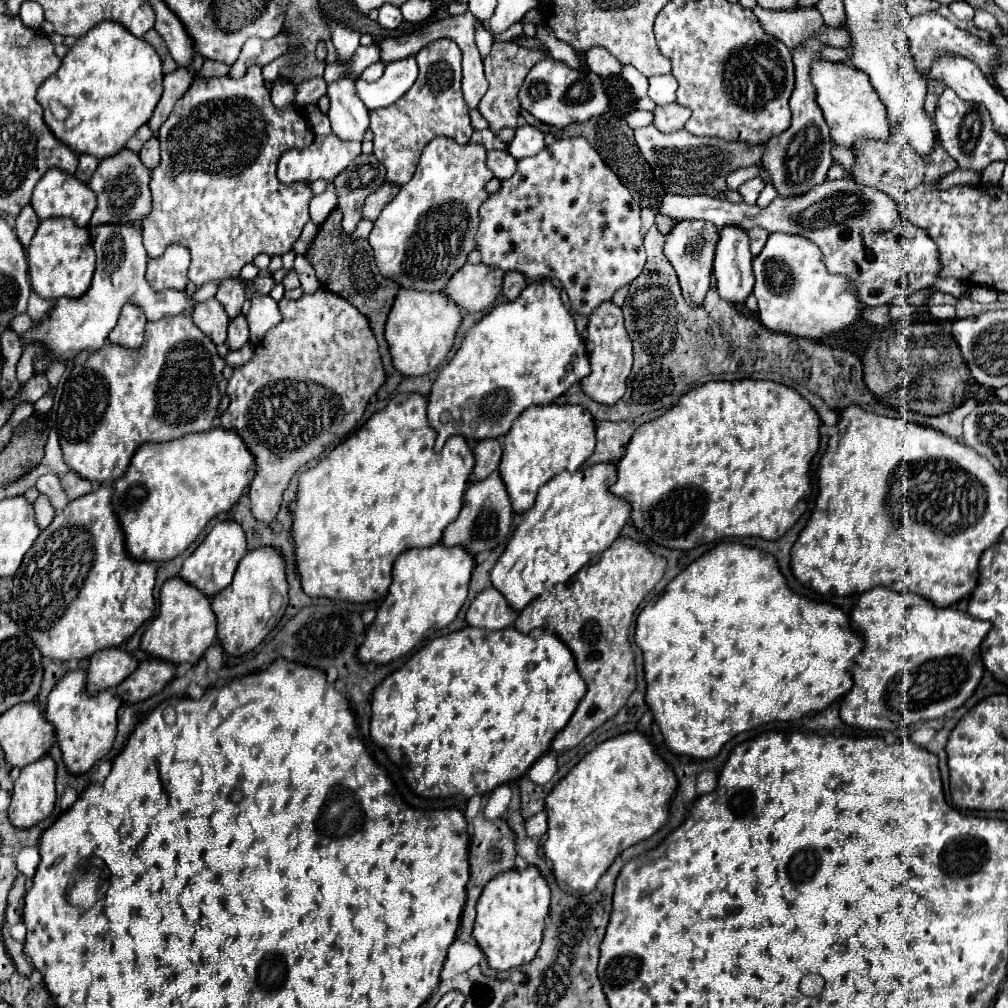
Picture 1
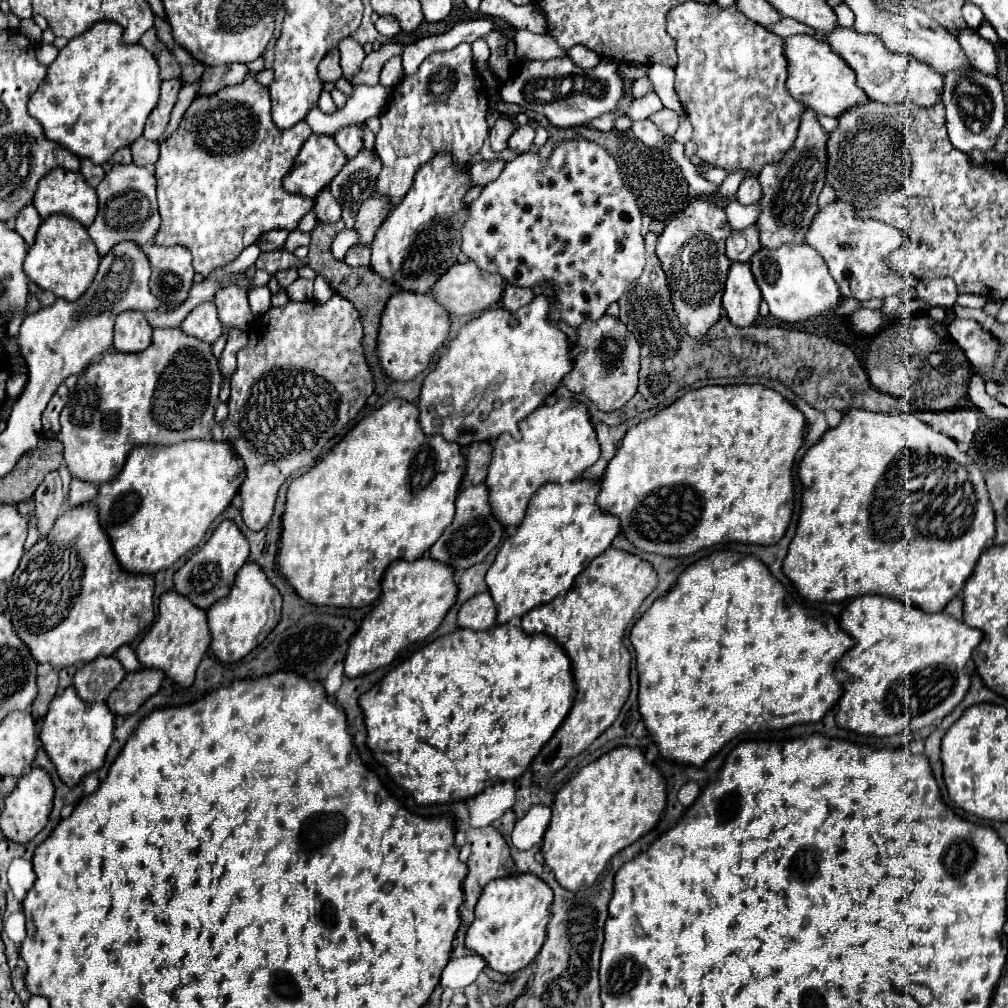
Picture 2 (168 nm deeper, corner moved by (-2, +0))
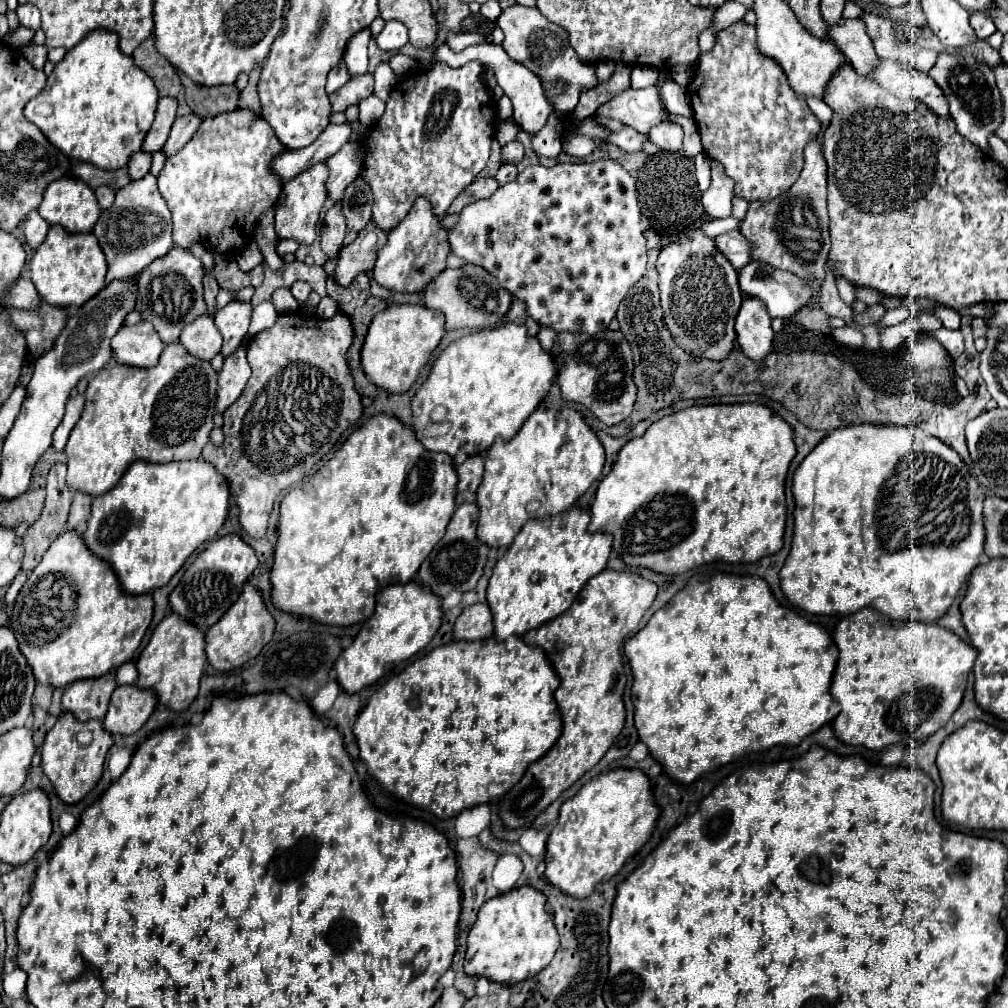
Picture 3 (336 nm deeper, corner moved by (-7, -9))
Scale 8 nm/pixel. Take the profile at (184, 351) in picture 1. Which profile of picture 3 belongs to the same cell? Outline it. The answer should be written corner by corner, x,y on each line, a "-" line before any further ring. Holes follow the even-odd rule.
166,345
160,363
152,369
136,369
126,365
108,365
100,369
88,383
86,409
80,421
74,425
68,445
64,449
68,457
66,483
72,491
82,491
92,497
104,495
120,481
124,471
136,459
150,463
170,463
198,459
208,435
212,431
212,417
216,413
216,371
208,361
200,361
184,351
182,345

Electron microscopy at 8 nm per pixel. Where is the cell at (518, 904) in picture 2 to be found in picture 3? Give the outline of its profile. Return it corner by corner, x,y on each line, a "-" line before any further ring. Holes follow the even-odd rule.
522,885
480,907
478,919
468,933
464,973
486,977
494,983
520,983
538,975
552,961
558,943
552,915
546,911
544,893
530,885

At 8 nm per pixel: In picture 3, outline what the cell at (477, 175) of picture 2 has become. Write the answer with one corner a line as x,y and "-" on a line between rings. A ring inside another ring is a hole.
492,177
472,181
472,183
454,199
454,203
448,207
448,213
460,213
460,211
462,211
466,205
470,205
472,201
490,197
490,195
496,191
496,187
498,187
498,183
496,183

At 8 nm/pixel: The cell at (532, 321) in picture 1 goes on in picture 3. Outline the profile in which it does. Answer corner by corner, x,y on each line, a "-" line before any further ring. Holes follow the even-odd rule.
504,323
500,327
494,327
494,329
482,329
478,333
470,333
462,339
456,339
454,343
450,343
440,355
438,359
434,361
426,381
422,383
422,387
416,391
416,395
412,397
412,429
416,431
416,439
430,451
442,451
442,453
448,453
450,457
454,457
456,453
466,453
466,455
478,455
478,453
484,453
496,439
502,439
502,441
510,441
518,431
520,427
524,425
524,421
536,411
536,407
542,403
542,399
546,397
546,393
550,391
550,385
556,377
556,365
552,361
552,357
540,347
538,339
536,337
528,337
526,335
526,327
522,325
512,325
512,323

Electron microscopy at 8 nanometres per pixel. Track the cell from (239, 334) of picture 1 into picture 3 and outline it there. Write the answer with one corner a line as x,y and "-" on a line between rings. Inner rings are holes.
240,347
232,357
224,359
224,367
218,373
218,413
224,413
244,391
250,377
250,365
246,361
246,349

